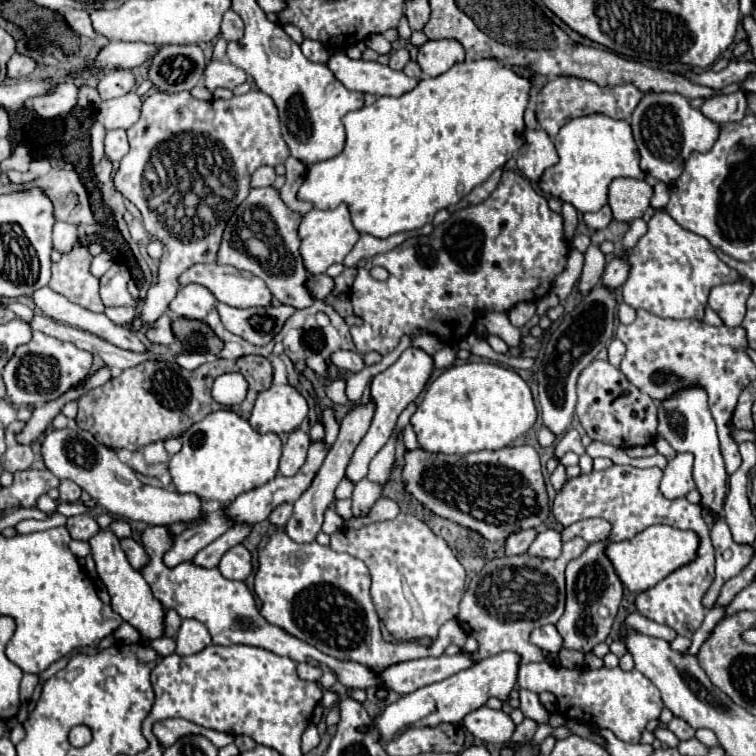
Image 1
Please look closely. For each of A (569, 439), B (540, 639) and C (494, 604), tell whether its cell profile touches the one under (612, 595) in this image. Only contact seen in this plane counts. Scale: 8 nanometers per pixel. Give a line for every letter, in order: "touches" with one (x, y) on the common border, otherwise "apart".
A: apart
B: touches (559, 635)
C: touches (564, 583)

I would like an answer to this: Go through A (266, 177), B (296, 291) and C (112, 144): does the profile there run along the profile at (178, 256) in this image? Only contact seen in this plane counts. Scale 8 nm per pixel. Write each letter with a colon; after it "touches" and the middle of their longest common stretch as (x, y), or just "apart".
A: touches (256, 169)
B: touches (227, 222)
C: touches (129, 147)

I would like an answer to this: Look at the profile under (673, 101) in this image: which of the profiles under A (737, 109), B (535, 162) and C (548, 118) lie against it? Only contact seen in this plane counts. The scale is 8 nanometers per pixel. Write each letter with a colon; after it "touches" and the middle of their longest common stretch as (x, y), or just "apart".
A: touches (708, 119)
B: apart
C: touches (635, 107)

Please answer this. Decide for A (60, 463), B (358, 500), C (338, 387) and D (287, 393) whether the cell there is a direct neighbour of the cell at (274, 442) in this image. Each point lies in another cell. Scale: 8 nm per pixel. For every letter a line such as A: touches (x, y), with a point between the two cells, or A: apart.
A: touches (189, 492)
B: apart
C: apart
D: touches (260, 431)

